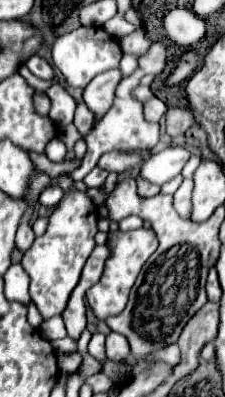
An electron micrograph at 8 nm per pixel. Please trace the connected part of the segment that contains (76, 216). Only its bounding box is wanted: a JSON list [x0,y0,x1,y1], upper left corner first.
[21,176,97,320]

